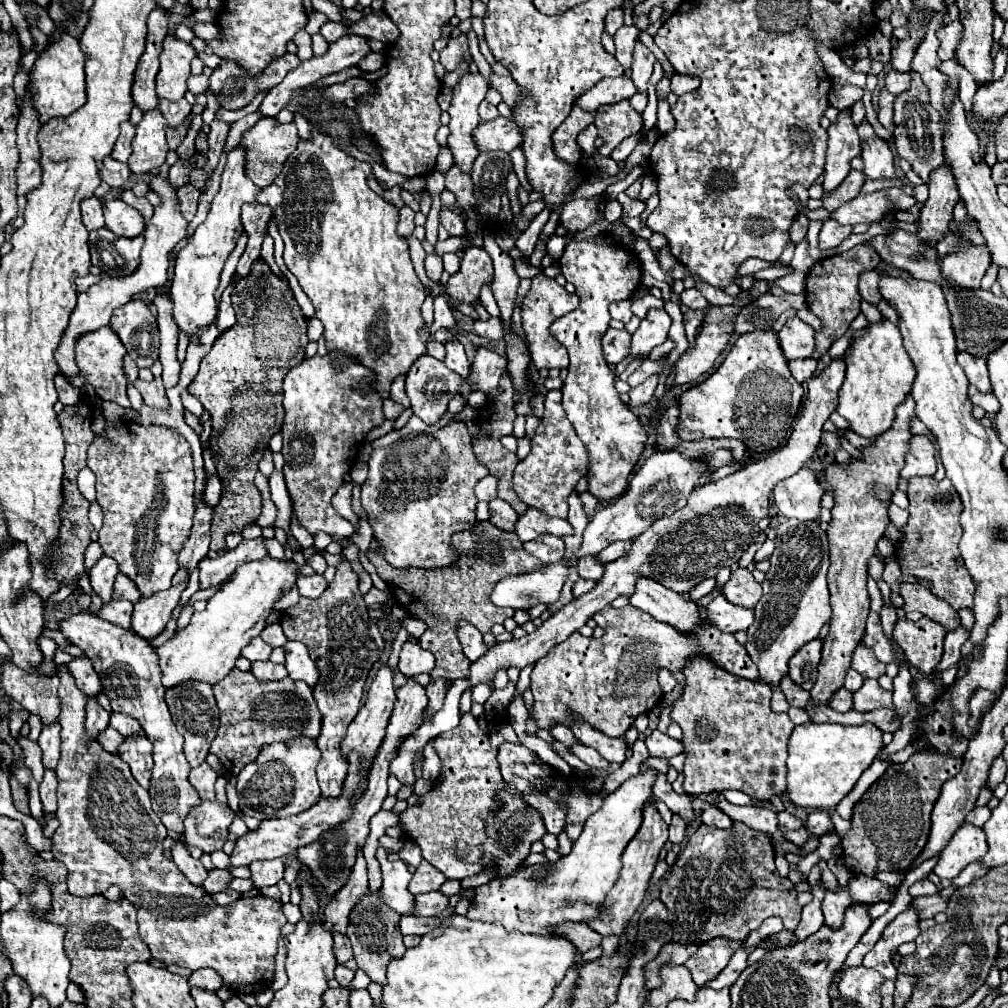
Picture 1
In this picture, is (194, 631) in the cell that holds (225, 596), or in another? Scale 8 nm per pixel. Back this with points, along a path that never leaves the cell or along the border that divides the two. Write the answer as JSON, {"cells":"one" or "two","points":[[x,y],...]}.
{"cells":"one","points":[[215,618]]}

